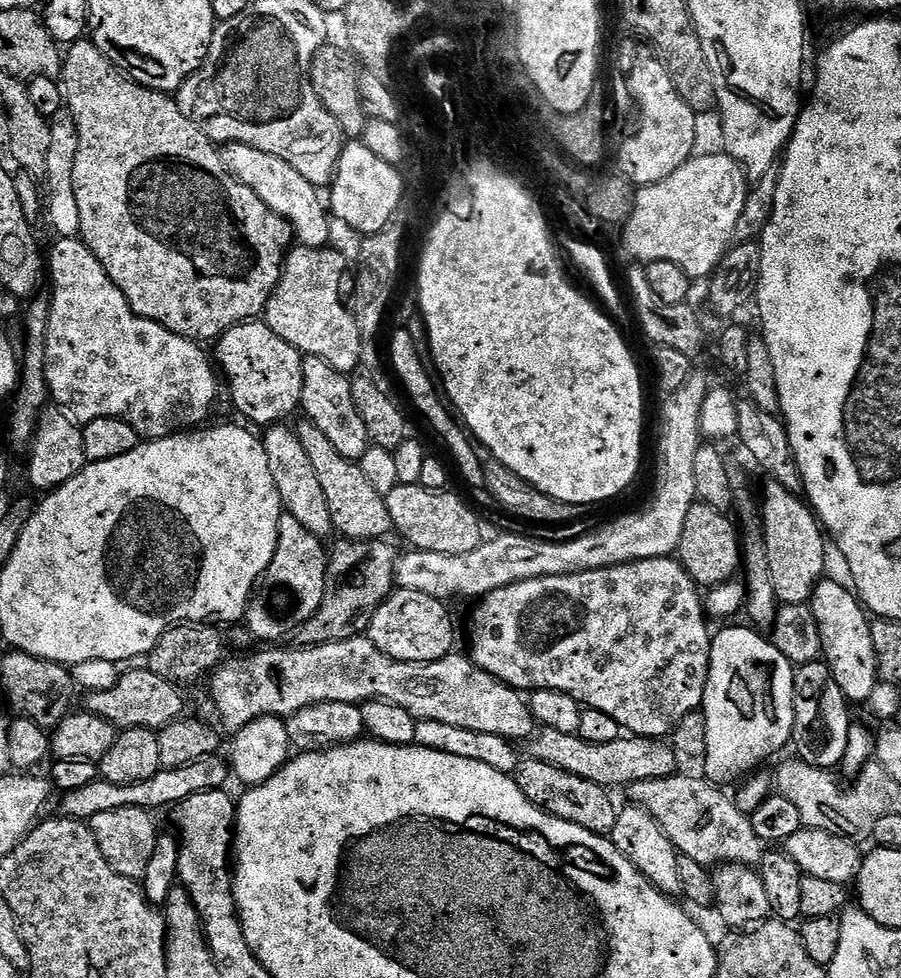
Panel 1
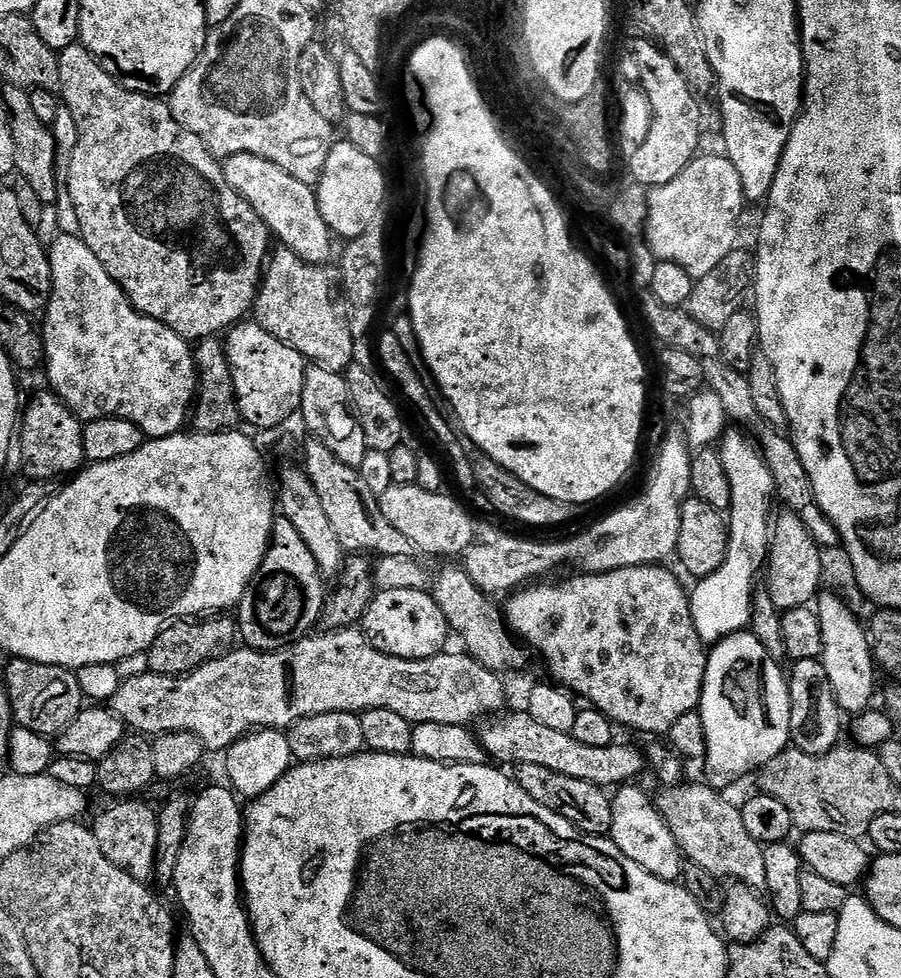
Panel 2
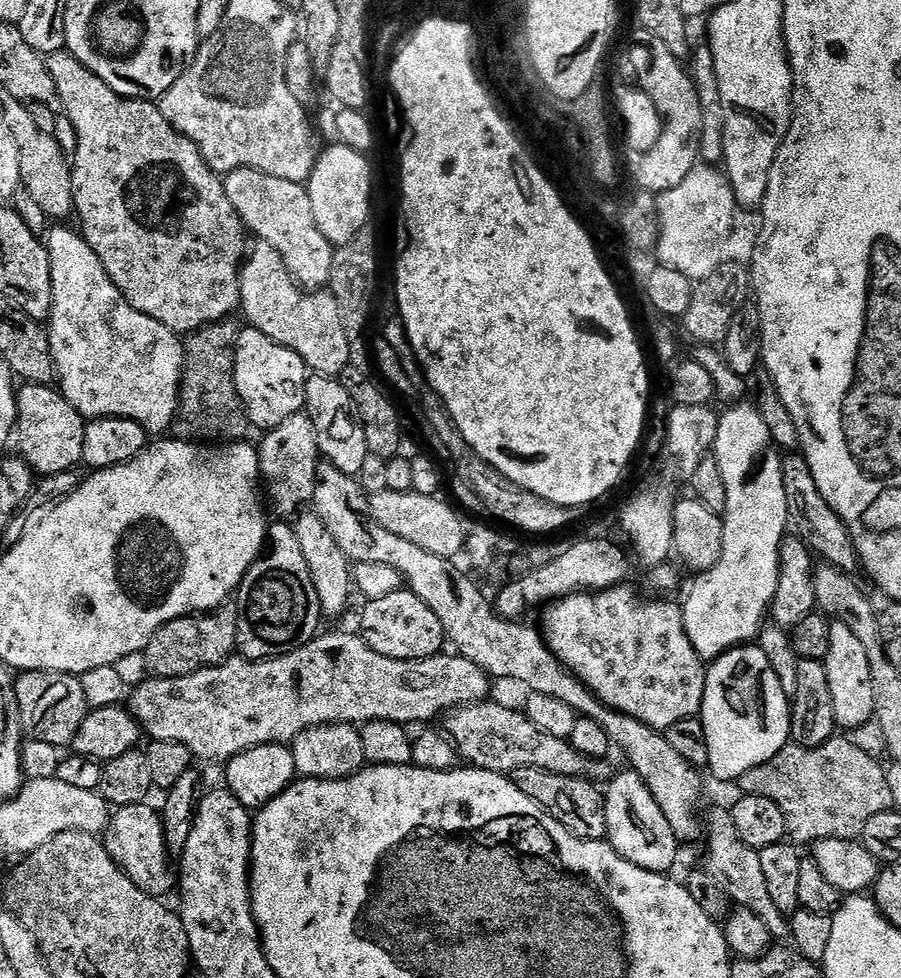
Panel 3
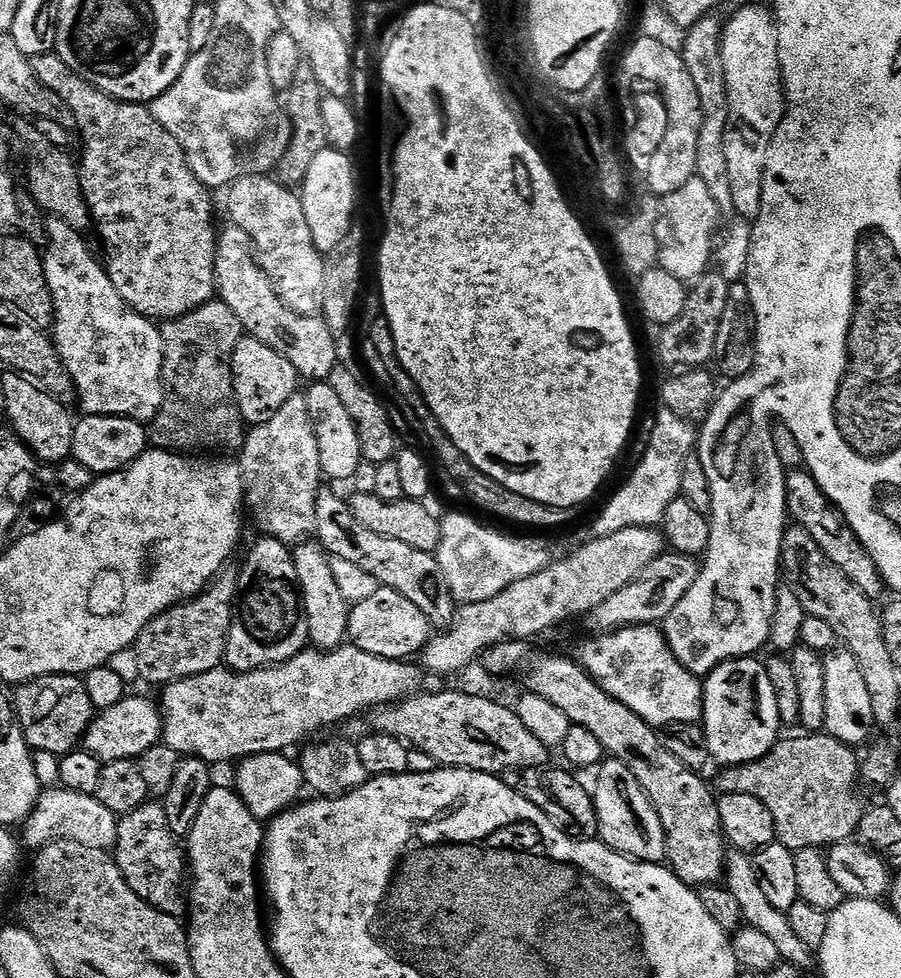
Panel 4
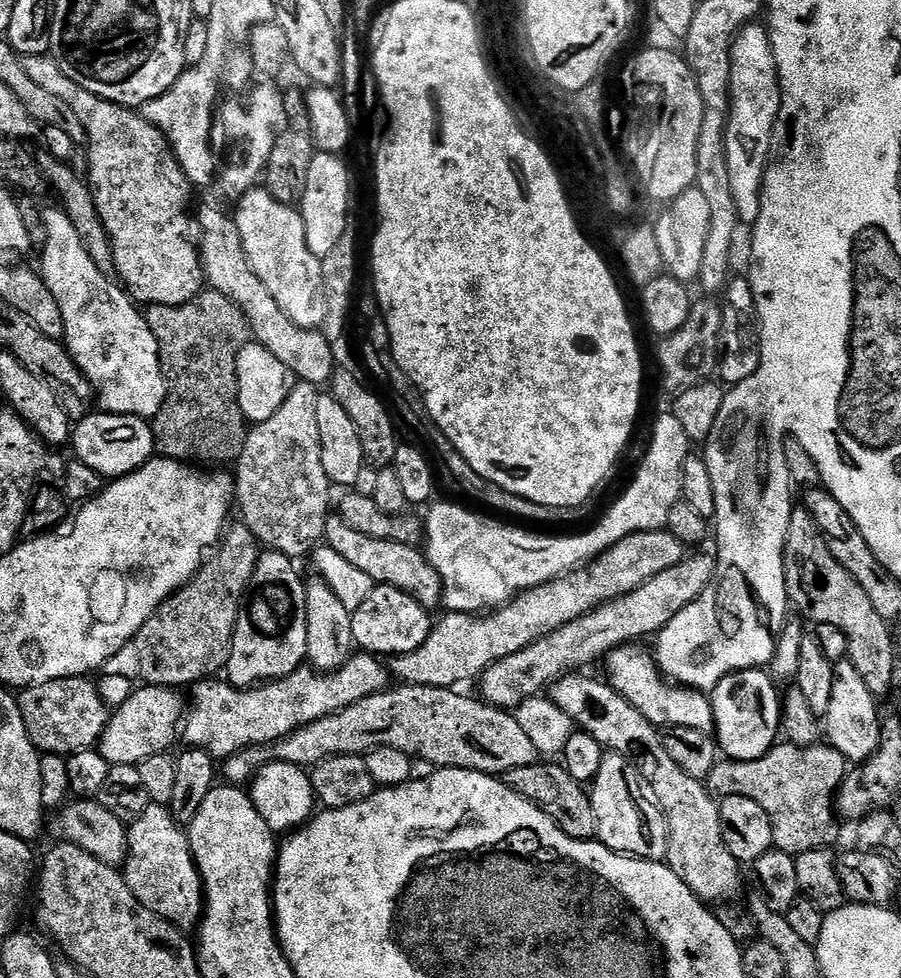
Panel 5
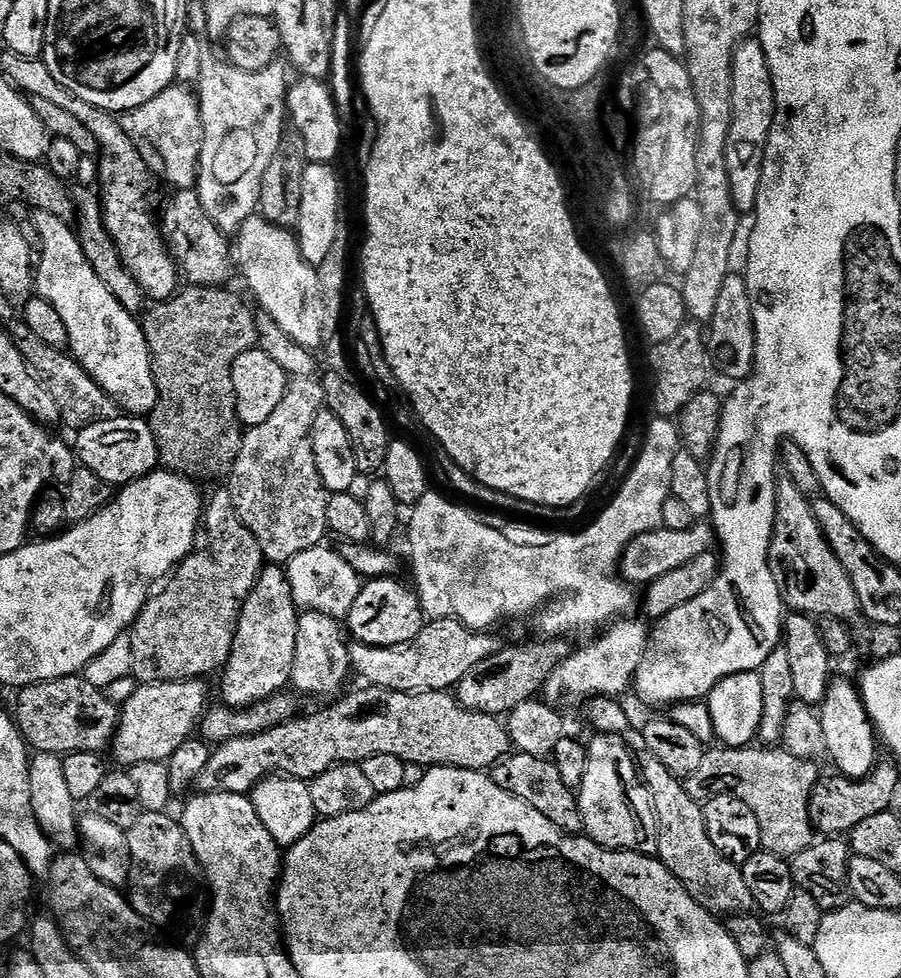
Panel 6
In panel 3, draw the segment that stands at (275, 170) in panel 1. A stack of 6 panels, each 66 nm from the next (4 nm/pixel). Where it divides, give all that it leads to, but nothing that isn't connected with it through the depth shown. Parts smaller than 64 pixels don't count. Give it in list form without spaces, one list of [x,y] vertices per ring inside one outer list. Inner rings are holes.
[[[239,168],[227,173],[222,183],[226,198],[230,206],[234,206],[241,225],[273,248],[269,249],[282,261],[289,277],[305,289],[323,289],[330,278],[334,246],[314,222],[307,187],[274,178],[256,168]]]

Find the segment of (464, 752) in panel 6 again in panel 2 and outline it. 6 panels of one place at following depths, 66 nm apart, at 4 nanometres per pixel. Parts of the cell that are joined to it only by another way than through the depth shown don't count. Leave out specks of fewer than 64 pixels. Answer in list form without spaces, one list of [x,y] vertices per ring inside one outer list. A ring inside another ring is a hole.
[[[520,710],[513,716],[508,715],[501,715],[499,718],[485,723],[483,725],[483,727],[485,726],[484,733],[480,732],[478,736],[487,755],[493,761],[505,760],[506,763],[512,764],[511,766],[521,764],[542,766],[546,770],[554,770],[558,774],[566,774],[566,778],[585,780],[605,790],[612,790],[617,786],[624,786],[635,781],[632,779],[642,775],[644,768],[646,772],[645,753],[631,748],[628,744],[617,742],[610,746],[582,746],[582,742],[578,742],[578,738],[574,738],[567,732],[550,730],[547,726],[542,726],[542,722],[529,716],[527,711]]]

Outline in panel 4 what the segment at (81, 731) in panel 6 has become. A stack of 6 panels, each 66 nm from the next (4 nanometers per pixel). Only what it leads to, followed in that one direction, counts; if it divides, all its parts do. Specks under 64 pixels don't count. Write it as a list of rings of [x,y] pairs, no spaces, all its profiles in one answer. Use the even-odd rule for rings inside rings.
[[[37,676],[15,689],[14,703],[16,718],[20,721],[28,747],[59,757],[81,747],[92,718],[97,713],[79,676]]]

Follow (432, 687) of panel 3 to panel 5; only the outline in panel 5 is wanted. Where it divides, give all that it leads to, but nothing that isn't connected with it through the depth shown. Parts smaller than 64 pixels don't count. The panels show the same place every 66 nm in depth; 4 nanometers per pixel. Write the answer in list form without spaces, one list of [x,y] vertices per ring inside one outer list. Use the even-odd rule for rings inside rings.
[[[353,654],[340,668],[332,672],[317,672],[308,666],[301,666],[281,680],[269,680],[250,688],[236,688],[220,678],[205,678],[191,685],[192,701],[187,701],[182,716],[182,740],[190,748],[200,748],[209,752],[213,758],[232,756],[243,748],[258,748],[262,744],[272,744],[296,728],[314,722],[323,716],[334,714],[362,698],[383,692],[389,687],[390,672],[387,667],[372,654]]]

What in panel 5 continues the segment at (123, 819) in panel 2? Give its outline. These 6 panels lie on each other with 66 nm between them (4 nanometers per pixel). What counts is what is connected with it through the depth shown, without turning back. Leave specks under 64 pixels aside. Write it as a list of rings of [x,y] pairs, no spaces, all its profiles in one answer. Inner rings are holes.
[[[149,803],[148,809],[128,828],[128,855],[124,857],[122,875],[130,894],[146,910],[170,922],[188,934],[199,925],[204,914],[204,885],[192,857],[188,833],[163,804]]]

